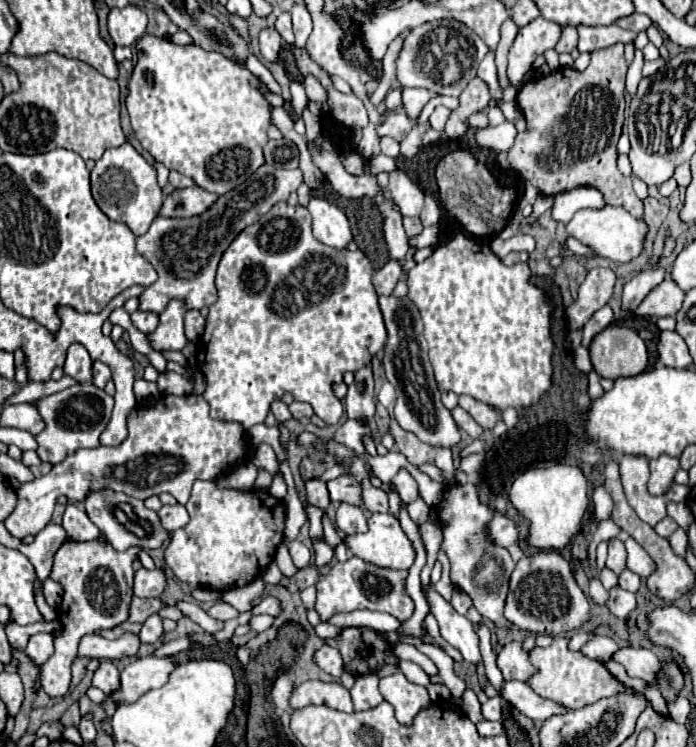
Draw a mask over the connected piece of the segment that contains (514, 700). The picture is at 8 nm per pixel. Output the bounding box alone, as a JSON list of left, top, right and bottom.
[501,680,567,722]

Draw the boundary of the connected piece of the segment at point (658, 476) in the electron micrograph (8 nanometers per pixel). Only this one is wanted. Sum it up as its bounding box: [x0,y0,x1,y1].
[649,456,679,496]

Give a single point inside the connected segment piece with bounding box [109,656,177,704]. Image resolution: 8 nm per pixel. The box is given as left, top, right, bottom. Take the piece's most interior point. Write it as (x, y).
(142, 674)

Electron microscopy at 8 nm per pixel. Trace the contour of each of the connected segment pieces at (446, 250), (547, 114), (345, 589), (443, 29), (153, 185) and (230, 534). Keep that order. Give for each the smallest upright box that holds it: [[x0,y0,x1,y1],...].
[[407,234,553,410],[509,44,643,218],[315,556,415,622],[397,20,489,96],[91,144,163,236],[165,480,285,592]]

